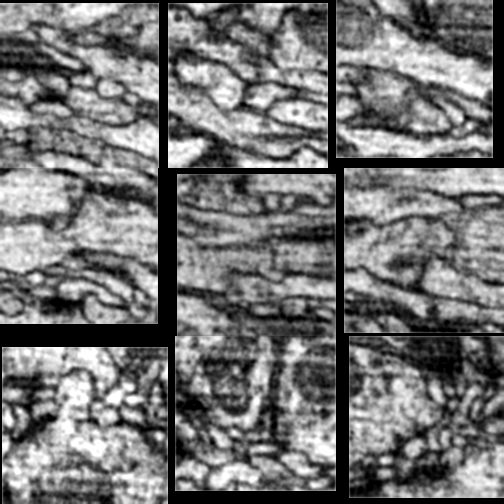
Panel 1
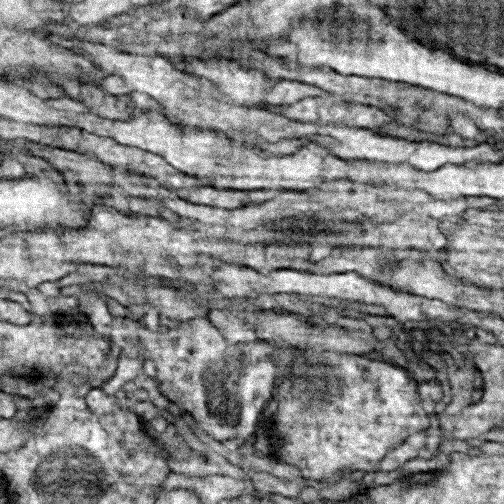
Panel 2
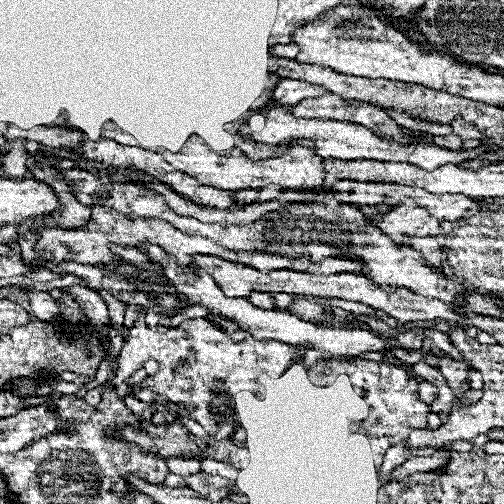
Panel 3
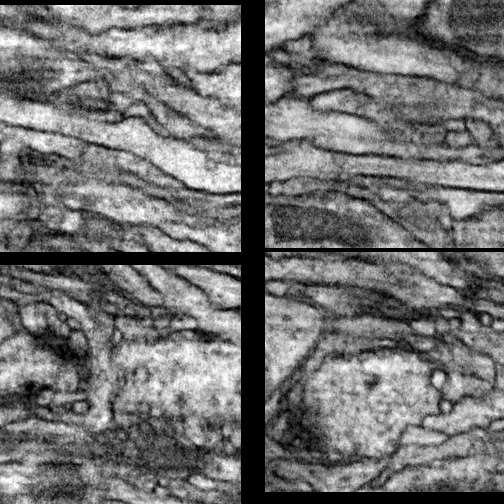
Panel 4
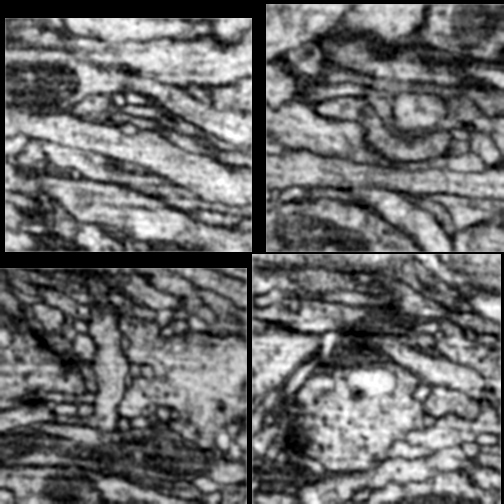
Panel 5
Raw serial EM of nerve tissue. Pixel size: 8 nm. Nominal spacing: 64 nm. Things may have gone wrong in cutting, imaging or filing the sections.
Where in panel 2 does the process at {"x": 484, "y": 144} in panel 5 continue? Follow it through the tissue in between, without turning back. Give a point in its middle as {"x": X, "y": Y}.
{"x": 467, "y": 130}

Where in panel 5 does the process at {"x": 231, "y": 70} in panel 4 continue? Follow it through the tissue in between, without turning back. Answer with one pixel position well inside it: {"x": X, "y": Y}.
{"x": 272, "y": 82}

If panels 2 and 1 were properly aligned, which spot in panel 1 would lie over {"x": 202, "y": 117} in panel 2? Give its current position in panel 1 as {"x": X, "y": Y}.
{"x": 194, "y": 120}

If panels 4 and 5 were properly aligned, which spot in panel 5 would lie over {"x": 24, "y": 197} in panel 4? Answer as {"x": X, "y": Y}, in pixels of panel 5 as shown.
{"x": 39, "y": 209}

